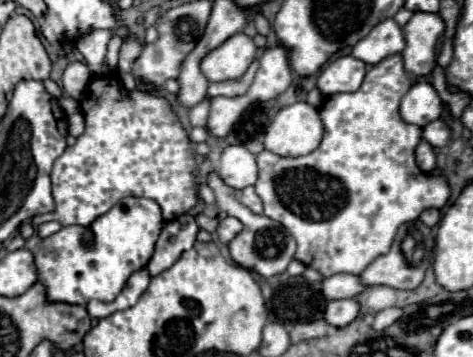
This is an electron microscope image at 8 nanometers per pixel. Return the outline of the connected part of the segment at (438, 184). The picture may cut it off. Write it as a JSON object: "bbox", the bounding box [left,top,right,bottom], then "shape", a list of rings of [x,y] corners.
{"bbox":[256,55,450,279],"shape":[[[392,55],[374,65],[358,91],[336,93],[320,107],[324,123],[324,139],[316,151],[304,157],[280,157],[262,151],[258,159],[256,193],[264,201],[264,215],[282,223],[298,243],[294,259],[316,269],[322,279],[336,273],[360,275],[376,257],[388,253],[398,227],[420,217],[424,209],[442,209],[450,199],[450,183],[446,175],[432,177],[416,165],[416,147],[422,139],[422,129],[402,121],[398,107],[402,97],[412,87],[406,75],[402,55]]]}

